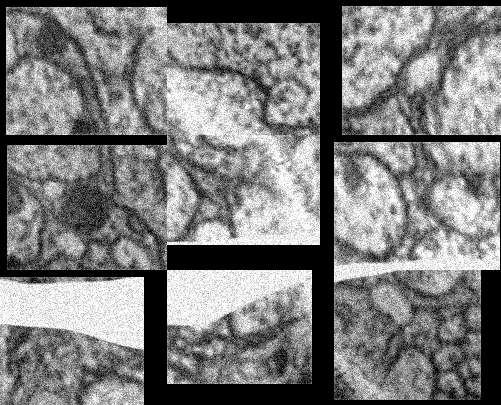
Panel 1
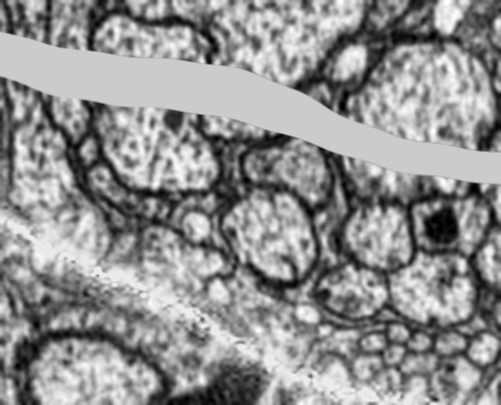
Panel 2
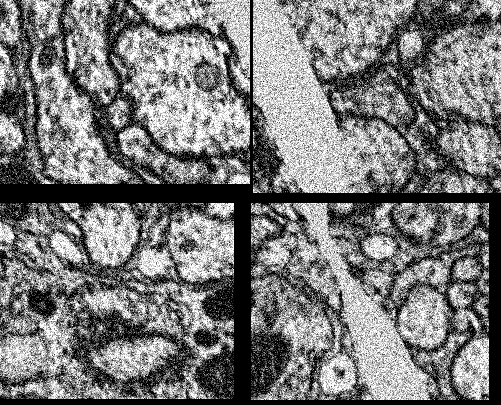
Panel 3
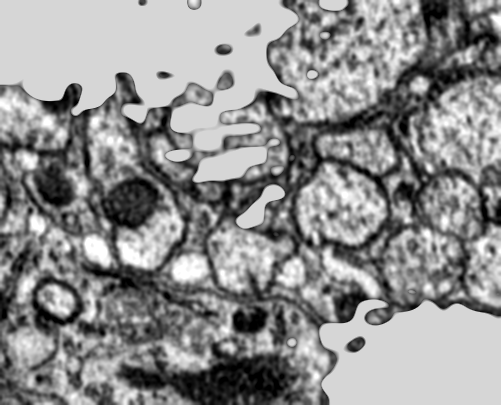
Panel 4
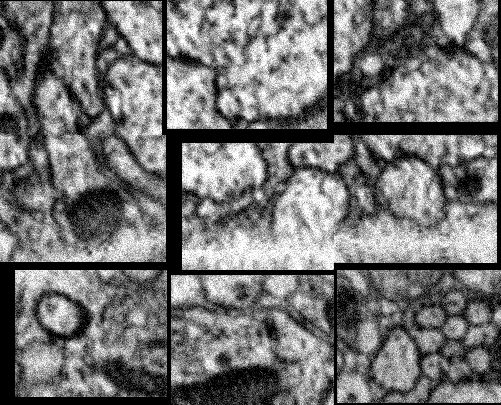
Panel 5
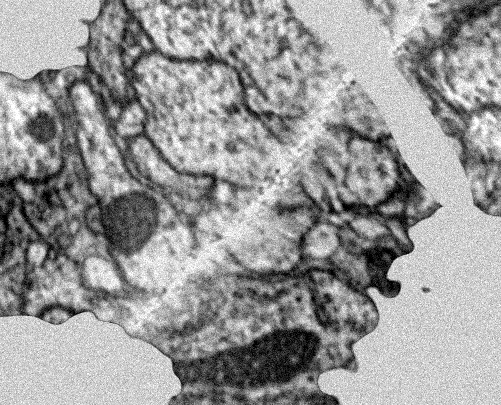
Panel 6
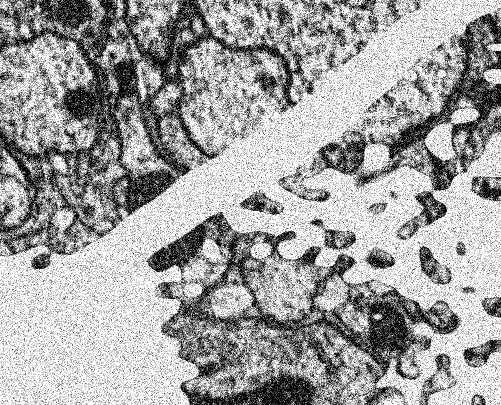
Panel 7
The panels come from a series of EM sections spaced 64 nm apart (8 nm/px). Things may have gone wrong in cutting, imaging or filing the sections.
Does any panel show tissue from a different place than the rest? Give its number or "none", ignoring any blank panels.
none

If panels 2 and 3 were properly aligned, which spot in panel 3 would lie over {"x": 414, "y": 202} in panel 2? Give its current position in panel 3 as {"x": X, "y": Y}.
{"x": 498, "y": 121}

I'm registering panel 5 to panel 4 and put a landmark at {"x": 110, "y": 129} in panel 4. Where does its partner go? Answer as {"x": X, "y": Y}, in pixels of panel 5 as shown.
{"x": 67, "y": 139}

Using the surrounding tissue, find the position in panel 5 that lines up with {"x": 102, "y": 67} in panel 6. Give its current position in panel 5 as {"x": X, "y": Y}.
{"x": 75, "y": 71}

